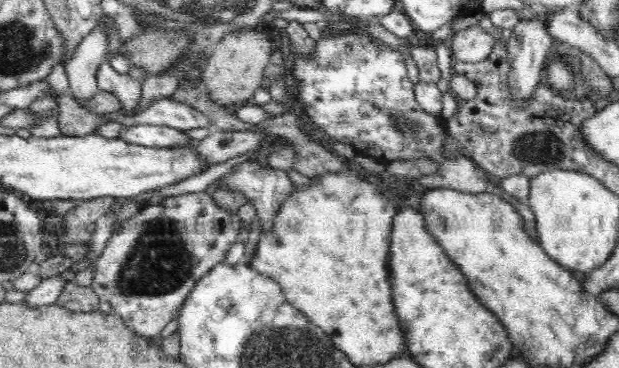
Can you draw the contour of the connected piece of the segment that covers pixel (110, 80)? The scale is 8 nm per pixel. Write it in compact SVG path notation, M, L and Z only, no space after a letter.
M108 60L98 64L96 79L100 90L111 92L121 100L125 114L139 114L143 79L132 78L129 73L120 74L111 67Z

